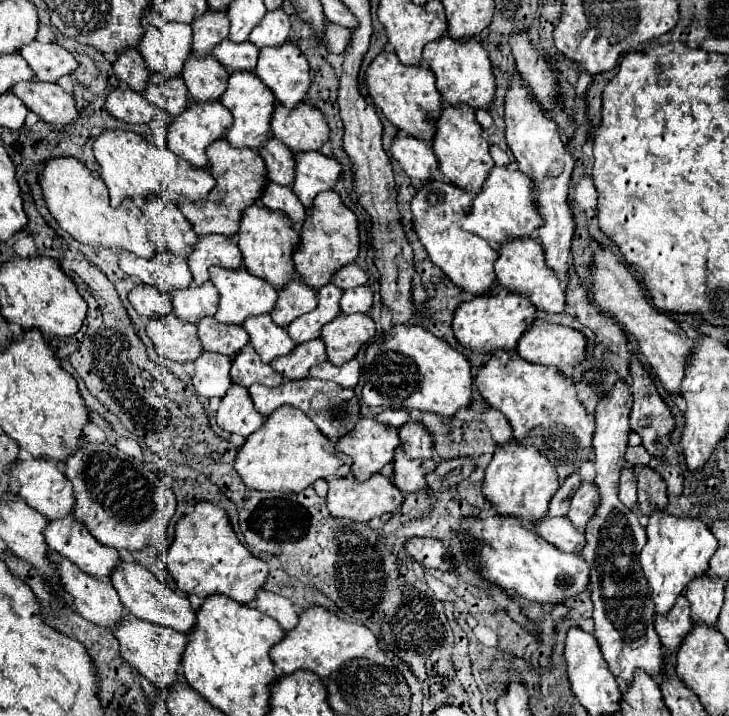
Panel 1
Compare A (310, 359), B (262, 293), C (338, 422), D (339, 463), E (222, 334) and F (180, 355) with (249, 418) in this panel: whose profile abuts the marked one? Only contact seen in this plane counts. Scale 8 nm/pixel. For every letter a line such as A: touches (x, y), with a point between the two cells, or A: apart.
A: apart
B: apart
C: touches (254, 406)
D: touches (257, 429)
E: apart
F: apart

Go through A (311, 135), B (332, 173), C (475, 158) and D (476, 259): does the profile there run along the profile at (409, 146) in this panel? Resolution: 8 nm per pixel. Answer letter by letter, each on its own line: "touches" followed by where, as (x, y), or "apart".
A: apart
B: apart
C: touches (436, 157)
D: touches (427, 181)

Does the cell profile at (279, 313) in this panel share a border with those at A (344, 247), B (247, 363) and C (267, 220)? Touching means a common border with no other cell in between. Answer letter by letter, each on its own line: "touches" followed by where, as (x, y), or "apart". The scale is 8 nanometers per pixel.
A: touches (306, 284)
B: apart
C: touches (287, 283)

